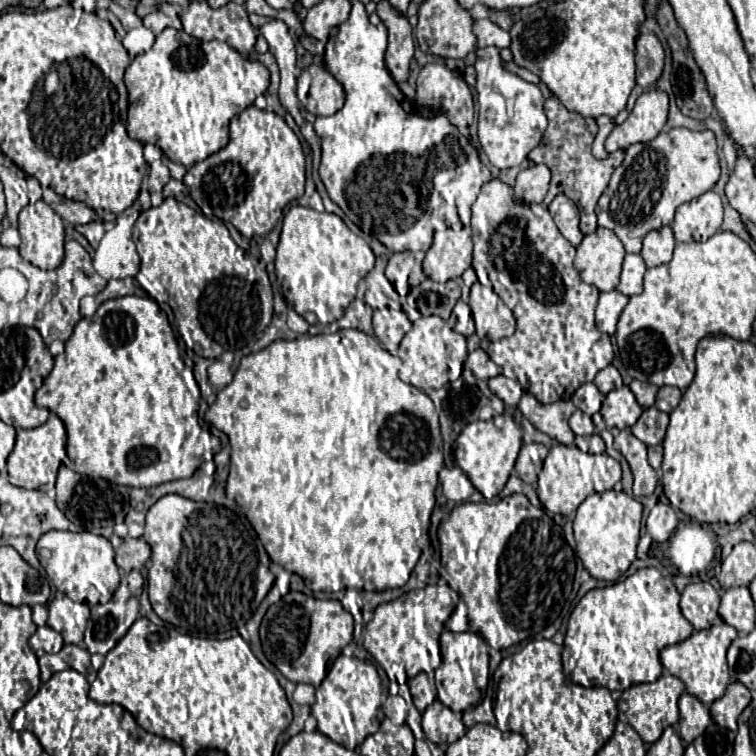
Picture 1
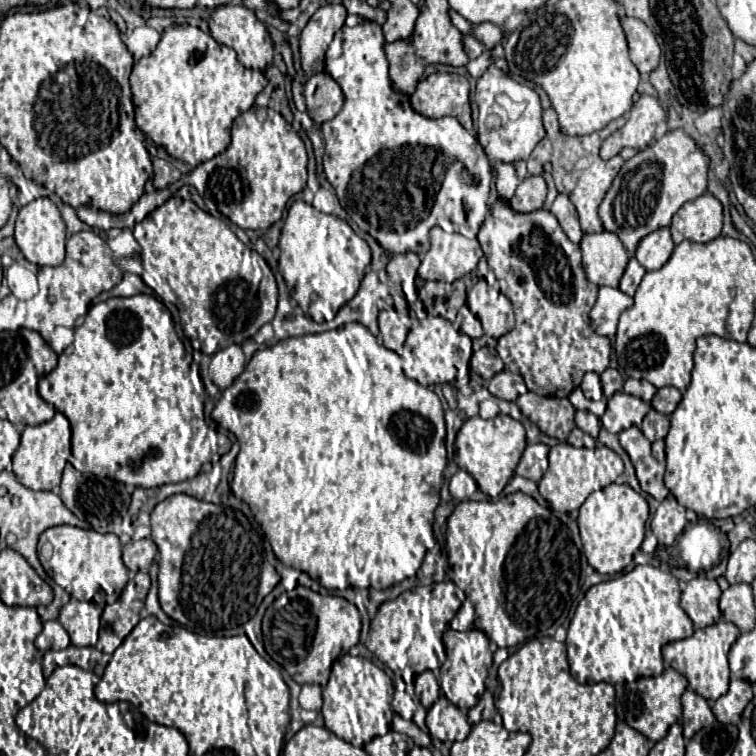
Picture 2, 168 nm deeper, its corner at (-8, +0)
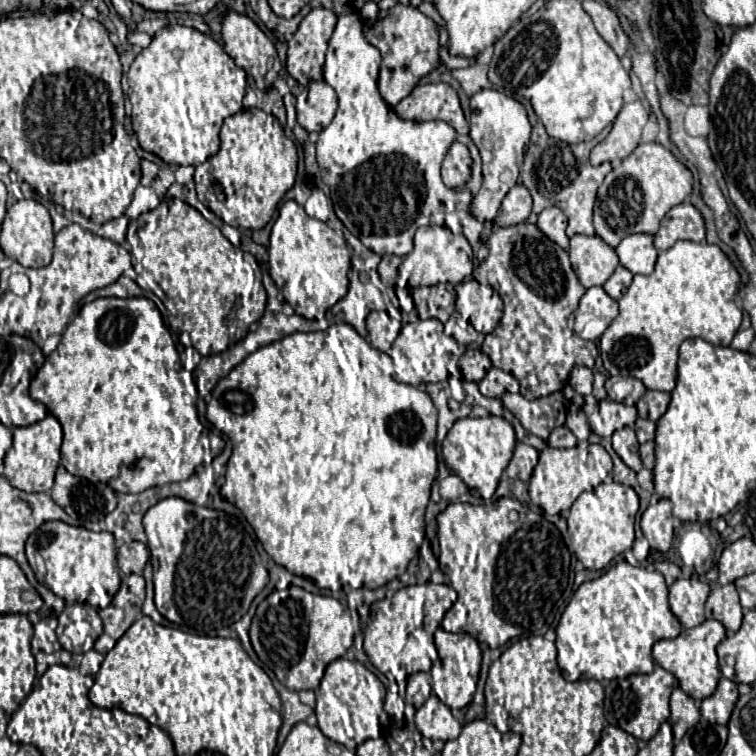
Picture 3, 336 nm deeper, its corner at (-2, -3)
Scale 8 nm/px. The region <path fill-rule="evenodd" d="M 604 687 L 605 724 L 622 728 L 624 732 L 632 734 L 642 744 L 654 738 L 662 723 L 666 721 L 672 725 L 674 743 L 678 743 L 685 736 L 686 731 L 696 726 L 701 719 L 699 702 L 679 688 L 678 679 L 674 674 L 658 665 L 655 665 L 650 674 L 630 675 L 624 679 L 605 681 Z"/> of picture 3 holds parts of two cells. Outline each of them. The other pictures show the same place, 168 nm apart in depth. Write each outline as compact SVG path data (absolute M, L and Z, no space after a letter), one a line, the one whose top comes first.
M655 665L650 674L630 675L624 679L604 682L605 700L603 715L605 724L618 726L624 732L632 734L642 744L654 738L662 723L670 719L670 697L679 687L678 679L669 670Z
M678 687L672 691L669 706L671 712L669 723L672 725L674 743L678 743L686 731L696 726L701 719L699 702Z

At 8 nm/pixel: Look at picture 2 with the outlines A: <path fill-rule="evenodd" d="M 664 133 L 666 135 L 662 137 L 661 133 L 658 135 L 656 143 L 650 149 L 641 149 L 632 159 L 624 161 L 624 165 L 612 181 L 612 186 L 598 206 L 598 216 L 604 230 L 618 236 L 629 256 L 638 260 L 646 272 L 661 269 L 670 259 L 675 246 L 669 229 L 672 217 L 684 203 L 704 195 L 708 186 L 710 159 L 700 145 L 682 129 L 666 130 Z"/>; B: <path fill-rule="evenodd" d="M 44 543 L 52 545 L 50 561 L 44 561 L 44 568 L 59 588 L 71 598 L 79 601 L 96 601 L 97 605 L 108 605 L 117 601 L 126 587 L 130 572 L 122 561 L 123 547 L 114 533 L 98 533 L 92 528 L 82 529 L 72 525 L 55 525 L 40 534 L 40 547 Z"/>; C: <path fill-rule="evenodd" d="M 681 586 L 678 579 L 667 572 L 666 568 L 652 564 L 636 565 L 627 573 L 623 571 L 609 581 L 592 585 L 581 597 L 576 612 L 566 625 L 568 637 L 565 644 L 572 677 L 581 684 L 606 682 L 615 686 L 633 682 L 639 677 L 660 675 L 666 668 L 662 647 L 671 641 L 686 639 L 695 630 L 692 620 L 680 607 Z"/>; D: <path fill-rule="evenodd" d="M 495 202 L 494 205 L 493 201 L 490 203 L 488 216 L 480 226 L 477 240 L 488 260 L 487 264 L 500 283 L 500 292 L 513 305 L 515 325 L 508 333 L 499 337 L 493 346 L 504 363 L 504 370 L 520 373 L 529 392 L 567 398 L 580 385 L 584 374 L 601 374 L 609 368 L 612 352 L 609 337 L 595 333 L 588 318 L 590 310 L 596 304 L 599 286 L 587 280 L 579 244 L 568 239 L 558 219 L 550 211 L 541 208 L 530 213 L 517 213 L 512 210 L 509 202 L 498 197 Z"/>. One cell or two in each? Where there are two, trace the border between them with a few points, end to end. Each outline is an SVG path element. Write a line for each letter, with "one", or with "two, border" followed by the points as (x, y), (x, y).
A: two, border (668, 227), (656, 228), (646, 234), (636, 244), (633, 255)
B: one
C: one
D: one

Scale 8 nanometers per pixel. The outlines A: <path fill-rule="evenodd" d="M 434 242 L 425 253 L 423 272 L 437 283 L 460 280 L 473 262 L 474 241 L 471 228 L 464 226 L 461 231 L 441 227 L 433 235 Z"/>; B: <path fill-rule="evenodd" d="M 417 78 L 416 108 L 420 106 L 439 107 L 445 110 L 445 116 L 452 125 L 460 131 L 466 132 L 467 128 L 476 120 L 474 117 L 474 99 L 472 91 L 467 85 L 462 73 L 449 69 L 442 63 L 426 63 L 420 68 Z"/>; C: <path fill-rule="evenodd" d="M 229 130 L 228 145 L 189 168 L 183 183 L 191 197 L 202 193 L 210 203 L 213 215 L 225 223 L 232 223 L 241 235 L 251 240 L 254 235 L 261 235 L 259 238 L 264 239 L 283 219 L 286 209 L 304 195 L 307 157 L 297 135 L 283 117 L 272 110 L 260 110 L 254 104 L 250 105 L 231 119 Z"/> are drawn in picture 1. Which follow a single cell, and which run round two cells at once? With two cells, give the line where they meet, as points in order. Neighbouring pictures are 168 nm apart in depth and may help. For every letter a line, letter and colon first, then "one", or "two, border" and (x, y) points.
A: one
B: one
C: one

